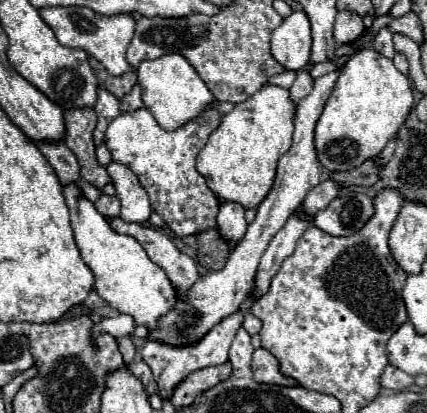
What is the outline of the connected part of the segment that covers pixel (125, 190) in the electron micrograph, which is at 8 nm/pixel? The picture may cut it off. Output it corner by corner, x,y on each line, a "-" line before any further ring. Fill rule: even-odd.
111,163
107,167
111,183
115,187
115,195
121,201
121,219
129,223
147,223
153,213
149,205
149,197
145,189
139,185
135,173
127,165

